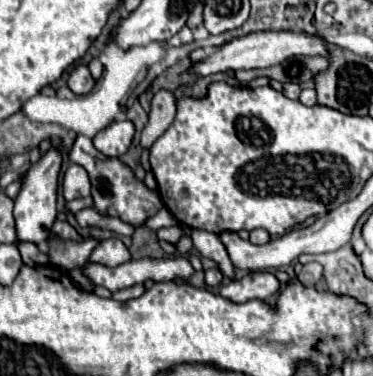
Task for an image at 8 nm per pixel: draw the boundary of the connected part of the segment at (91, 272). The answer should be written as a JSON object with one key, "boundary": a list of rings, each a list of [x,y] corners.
{"boundary":[[[184,257],[172,259],[138,259],[128,261],[118,267],[106,267],[100,263],[88,261],[82,269],[82,275],[88,277],[94,285],[102,285],[110,291],[118,291],[130,287],[134,283],[144,283],[146,279],[158,281],[174,281],[174,279],[188,279],[194,269]]]}

